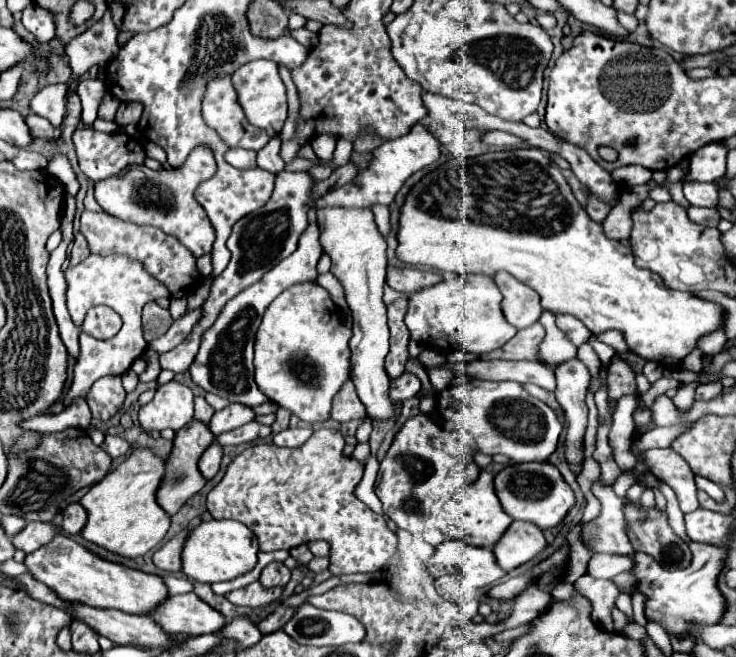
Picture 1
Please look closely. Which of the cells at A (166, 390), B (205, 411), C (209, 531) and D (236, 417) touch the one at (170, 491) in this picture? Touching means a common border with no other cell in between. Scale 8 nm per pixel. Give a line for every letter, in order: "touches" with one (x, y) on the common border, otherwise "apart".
A: touches (185, 425)
B: touches (201, 421)
C: apart
D: touches (210, 430)

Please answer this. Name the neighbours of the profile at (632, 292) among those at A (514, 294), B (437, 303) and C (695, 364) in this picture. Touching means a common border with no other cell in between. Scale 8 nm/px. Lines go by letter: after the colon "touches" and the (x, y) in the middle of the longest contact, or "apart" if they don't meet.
A: touches (523, 284)
B: touches (473, 274)
C: touches (687, 354)

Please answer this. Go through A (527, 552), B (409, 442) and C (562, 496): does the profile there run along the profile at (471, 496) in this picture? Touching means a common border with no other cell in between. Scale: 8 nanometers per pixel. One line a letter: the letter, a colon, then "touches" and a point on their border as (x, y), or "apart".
A: touches (503, 534)
B: touches (475, 479)
C: touches (499, 499)

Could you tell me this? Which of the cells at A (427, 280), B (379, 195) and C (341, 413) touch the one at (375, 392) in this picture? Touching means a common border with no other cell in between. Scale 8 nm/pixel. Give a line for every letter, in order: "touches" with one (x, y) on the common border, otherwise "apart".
A: touches (385, 275)
B: touches (342, 206)
C: touches (358, 396)

